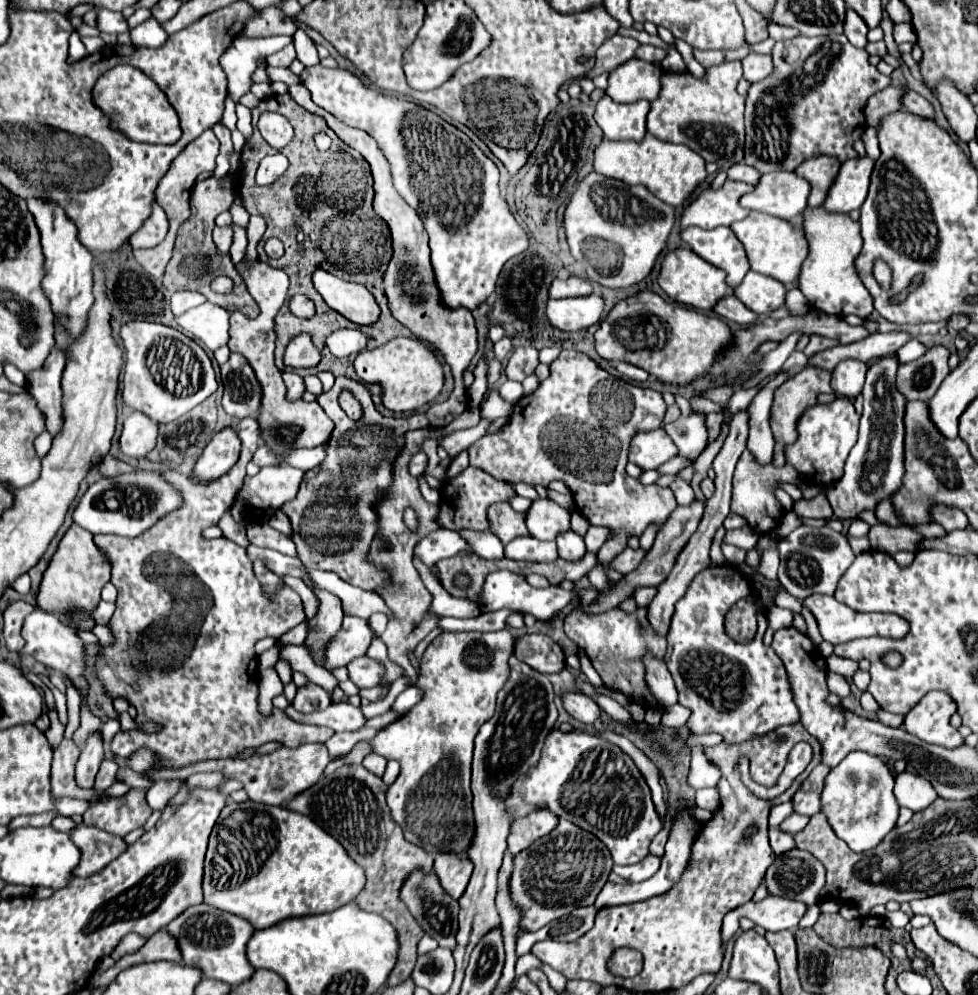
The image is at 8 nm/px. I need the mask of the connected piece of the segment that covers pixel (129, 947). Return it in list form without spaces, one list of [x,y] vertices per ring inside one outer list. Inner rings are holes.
[[[126,935],[126,937],[122,939],[122,943],[120,943],[120,945],[114,949],[112,959],[114,959],[114,961],[116,961],[116,959],[122,959],[124,955],[138,951],[138,949],[140,949],[144,943],[146,943],[146,939],[142,939],[140,935]]]

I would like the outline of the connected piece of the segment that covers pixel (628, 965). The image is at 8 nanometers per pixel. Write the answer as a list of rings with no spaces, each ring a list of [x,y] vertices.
[[[618,949],[614,951],[608,967],[618,977],[634,977],[642,971],[642,955],[634,949]]]

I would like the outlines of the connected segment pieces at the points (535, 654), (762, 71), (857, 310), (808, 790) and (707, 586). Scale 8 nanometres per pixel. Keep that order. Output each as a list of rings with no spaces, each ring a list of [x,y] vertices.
[[[522,635],[516,639],[516,655],[532,669],[540,673],[560,673],[566,665],[566,657],[560,645],[548,635]]]
[[[750,53],[748,57],[742,59],[742,65],[744,65],[744,77],[750,81],[750,83],[756,83],[756,81],[762,81],[764,77],[768,77],[774,69],[772,65],[772,55],[760,55],[760,53]]]
[[[806,207],[802,213],[802,225],[806,231],[806,239],[810,243],[810,253],[802,265],[798,287],[802,285],[802,293],[806,295],[808,303],[814,309],[830,315],[846,317],[852,313],[862,319],[870,317],[870,313],[874,311],[872,299],[854,271],[854,259],[862,249],[858,223],[852,221],[850,215],[834,215],[824,207],[818,209]]]
[[[818,765],[818,767],[808,775],[808,779],[800,785],[800,789],[796,791],[796,795],[792,797],[794,813],[812,817],[812,815],[816,815],[816,813],[820,811],[820,793],[822,793],[824,777],[826,777],[828,771],[830,771],[830,767]]]
[[[734,565],[706,567],[676,603],[666,635],[672,647],[666,665],[678,689],[678,703],[690,709],[686,727],[692,735],[720,733],[724,743],[744,743],[752,735],[766,735],[780,725],[800,721],[784,665],[762,641],[768,627],[766,613],[758,611],[758,633],[748,645],[740,645],[724,633],[724,615],[741,599],[754,599],[752,583],[742,571]]]

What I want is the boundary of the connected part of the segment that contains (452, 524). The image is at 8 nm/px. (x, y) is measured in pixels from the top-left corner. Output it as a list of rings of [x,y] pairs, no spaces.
[[[468,466],[459,476],[449,480],[442,491],[444,501],[441,504],[441,513],[439,513],[438,522],[444,529],[450,531],[490,531],[488,519],[486,519],[486,511],[492,503],[498,501],[510,501],[516,491],[510,483],[506,481],[498,481],[492,475],[482,471],[481,469]]]

